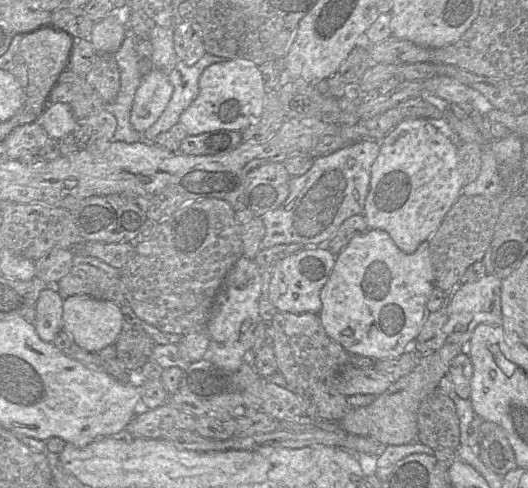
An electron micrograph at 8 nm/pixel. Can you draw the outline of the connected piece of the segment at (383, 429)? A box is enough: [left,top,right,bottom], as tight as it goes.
[340,342,462,445]

